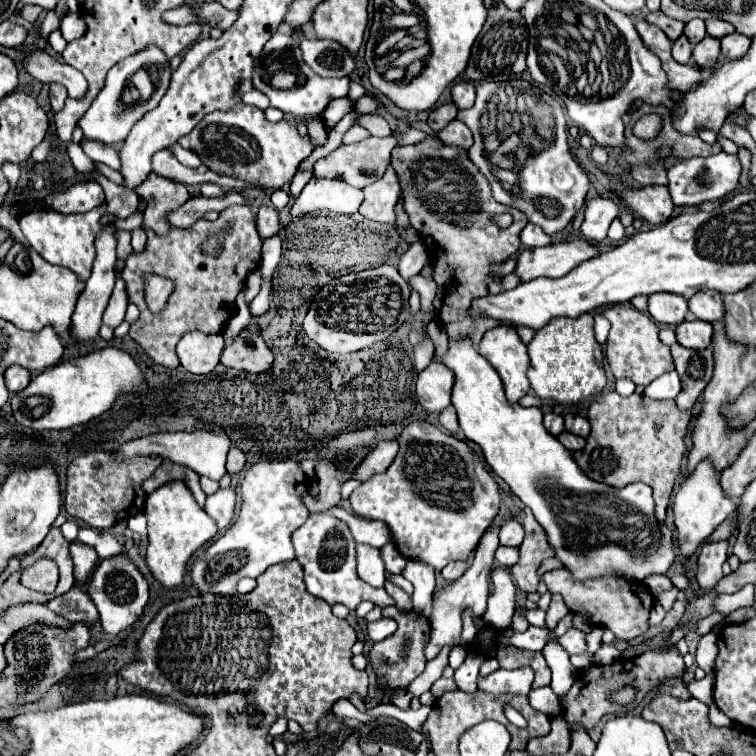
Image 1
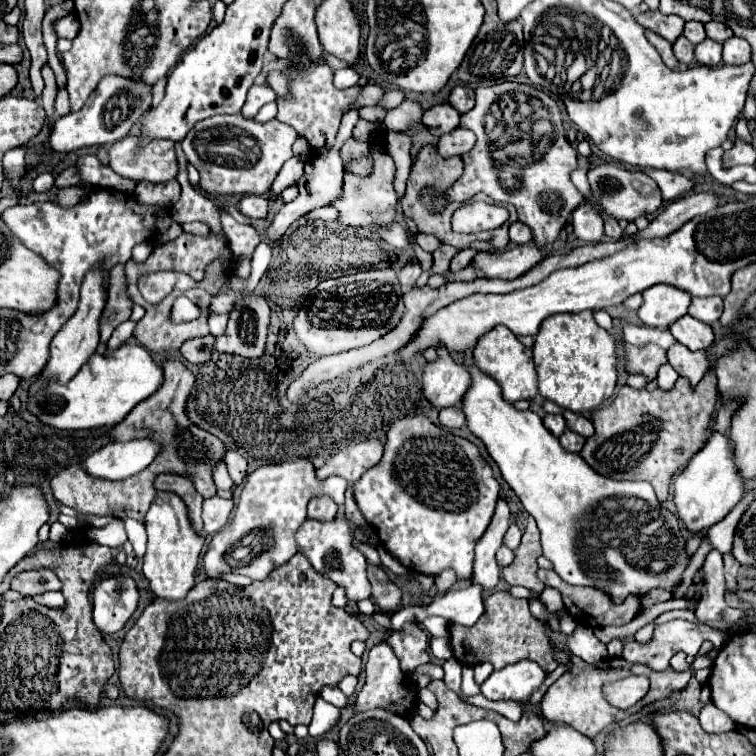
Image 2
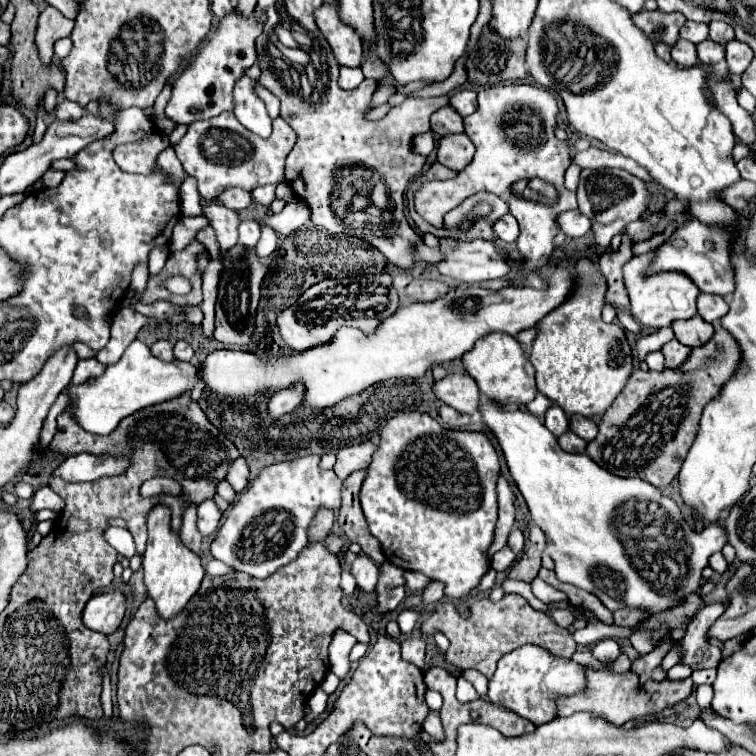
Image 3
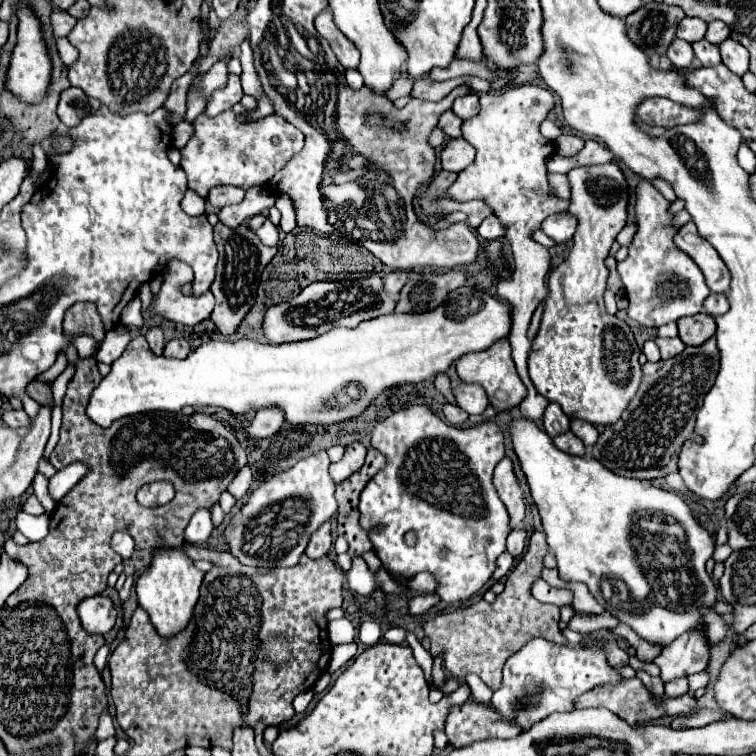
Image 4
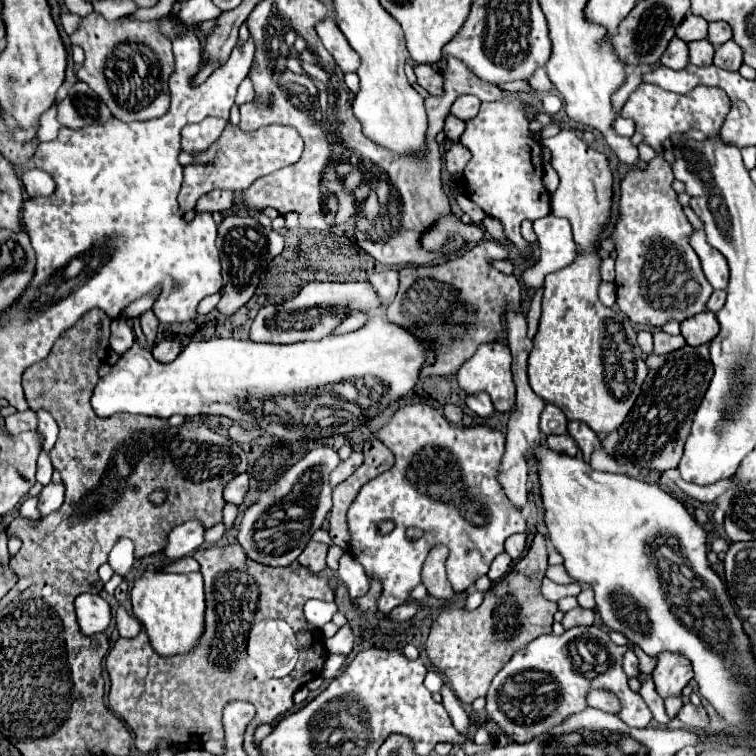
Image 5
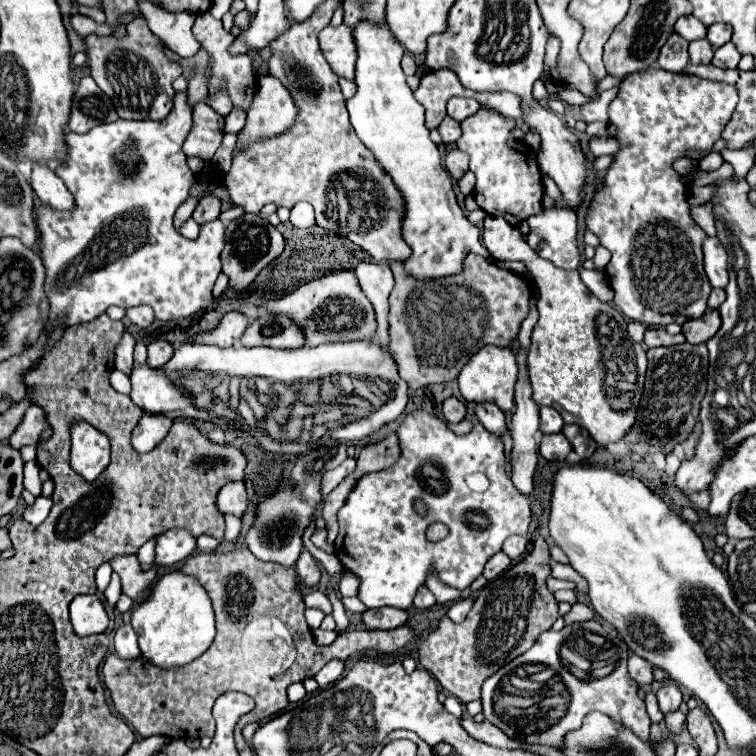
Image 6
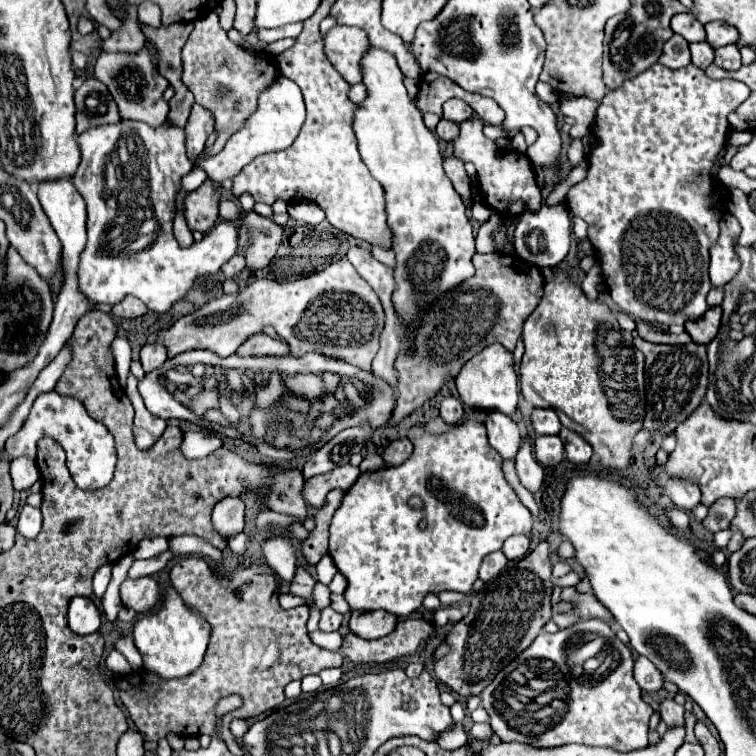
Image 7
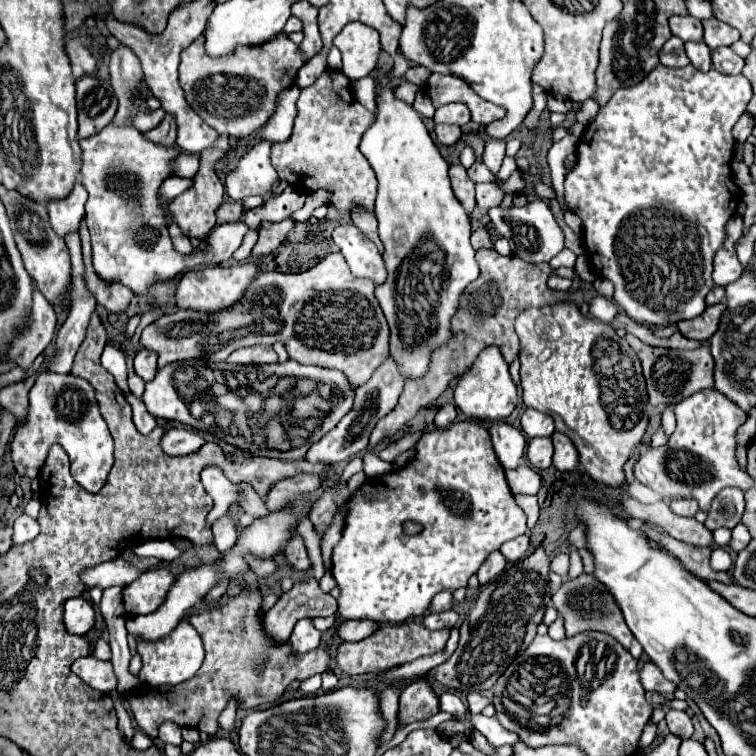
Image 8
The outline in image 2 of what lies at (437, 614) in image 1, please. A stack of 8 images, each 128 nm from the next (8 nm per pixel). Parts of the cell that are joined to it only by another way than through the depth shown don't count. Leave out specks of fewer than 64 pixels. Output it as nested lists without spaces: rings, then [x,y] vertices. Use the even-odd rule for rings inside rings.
[[[504,498],[498,500],[496,512],[482,540],[476,544],[476,560],[474,560],[472,582],[480,584],[484,590],[492,590],[498,584],[500,568],[496,564],[496,552],[502,544],[502,538],[510,526],[510,510]]]

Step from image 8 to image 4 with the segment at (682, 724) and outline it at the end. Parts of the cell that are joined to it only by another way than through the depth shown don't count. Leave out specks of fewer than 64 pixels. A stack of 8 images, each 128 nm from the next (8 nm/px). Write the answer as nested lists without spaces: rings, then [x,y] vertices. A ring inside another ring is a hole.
[[[698,632],[682,634],[678,640],[668,644],[666,648],[662,648],[662,652],[653,660],[653,663],[660,668],[660,678],[664,684],[678,680],[678,678],[686,678],[694,672],[702,672],[708,666],[708,662],[710,662],[710,650],[706,648],[706,640],[702,640],[702,636],[698,636]]]

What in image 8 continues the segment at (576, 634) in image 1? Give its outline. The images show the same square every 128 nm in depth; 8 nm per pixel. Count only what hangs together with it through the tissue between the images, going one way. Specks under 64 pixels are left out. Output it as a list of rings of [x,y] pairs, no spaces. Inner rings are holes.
[[[646,662],[640,670],[640,682],[644,686],[644,690],[648,692],[660,692],[660,694],[674,694],[676,684],[666,680],[660,672],[660,668],[654,662]]]

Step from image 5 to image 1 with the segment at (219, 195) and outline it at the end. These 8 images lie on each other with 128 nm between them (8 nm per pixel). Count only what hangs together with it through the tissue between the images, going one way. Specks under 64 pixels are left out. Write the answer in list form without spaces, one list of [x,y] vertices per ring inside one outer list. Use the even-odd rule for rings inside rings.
[[[260,206],[258,208],[258,228],[260,228],[260,238],[268,238],[272,234],[278,234],[278,212],[270,206]]]

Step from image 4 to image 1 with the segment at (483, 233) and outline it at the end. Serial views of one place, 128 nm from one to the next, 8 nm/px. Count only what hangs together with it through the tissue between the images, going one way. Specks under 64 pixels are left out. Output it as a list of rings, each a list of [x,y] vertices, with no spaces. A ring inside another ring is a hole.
[[[526,224],[524,230],[520,232],[520,242],[526,248],[536,248],[536,246],[552,244],[552,238],[548,234],[544,234],[542,228],[538,228],[536,224]]]

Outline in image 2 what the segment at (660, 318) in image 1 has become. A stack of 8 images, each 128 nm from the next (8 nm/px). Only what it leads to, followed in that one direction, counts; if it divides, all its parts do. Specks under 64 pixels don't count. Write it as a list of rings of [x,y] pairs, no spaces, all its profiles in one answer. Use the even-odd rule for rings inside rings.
[[[656,284],[642,292],[642,306],[638,308],[638,318],[646,326],[654,328],[668,328],[678,318],[688,314],[688,306],[692,296],[676,286],[670,284]]]

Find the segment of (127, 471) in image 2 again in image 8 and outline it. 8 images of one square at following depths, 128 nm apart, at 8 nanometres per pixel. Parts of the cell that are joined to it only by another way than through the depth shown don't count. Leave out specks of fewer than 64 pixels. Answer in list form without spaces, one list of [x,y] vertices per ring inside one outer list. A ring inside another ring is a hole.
[[[22,514],[16,522],[14,522],[14,536],[12,536],[12,544],[26,544],[32,542],[40,532],[40,526],[34,518]]]

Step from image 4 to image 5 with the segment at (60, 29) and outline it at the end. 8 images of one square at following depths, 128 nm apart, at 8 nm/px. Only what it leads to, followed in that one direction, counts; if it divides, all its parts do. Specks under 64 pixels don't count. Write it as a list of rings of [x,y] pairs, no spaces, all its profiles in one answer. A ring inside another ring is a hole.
[[[62,12],[60,22],[62,22],[62,28],[66,30],[66,34],[70,36],[70,34],[74,34],[74,32],[78,30],[78,26],[80,26],[82,18],[80,18],[80,16],[76,16],[76,14],[72,14],[72,12]]]

